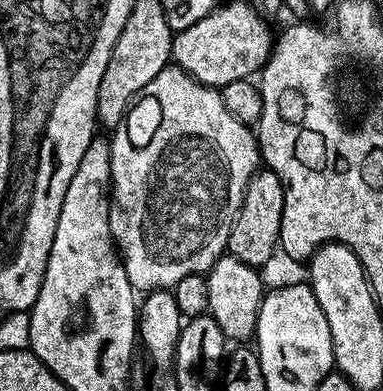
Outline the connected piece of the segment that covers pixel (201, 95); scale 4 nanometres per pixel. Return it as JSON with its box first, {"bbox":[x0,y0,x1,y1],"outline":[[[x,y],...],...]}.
{"bbox":[109,67,261,291],"outline":[[[168,67],[160,71],[157,79],[149,79],[145,83],[143,92],[135,98],[128,108],[125,118],[125,130],[127,129],[127,141],[111,141],[111,210],[109,211],[109,227],[111,238],[115,241],[115,248],[125,267],[125,275],[129,279],[131,288],[136,291],[154,291],[156,289],[174,290],[185,275],[206,274],[213,267],[218,257],[224,256],[229,231],[233,227],[236,215],[243,205],[243,196],[247,190],[249,179],[257,172],[261,165],[261,154],[256,134],[252,126],[241,123],[225,107],[223,94],[214,85],[203,85],[197,79],[193,79],[178,67]]]}

